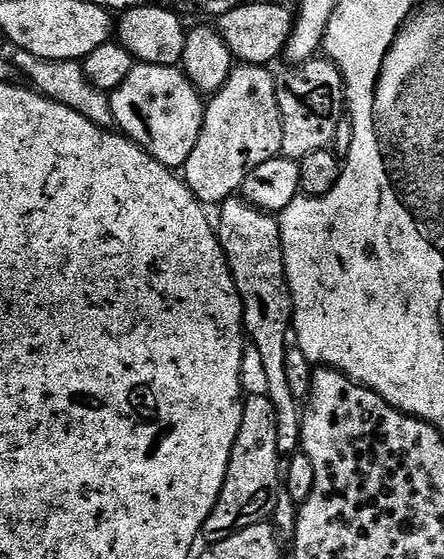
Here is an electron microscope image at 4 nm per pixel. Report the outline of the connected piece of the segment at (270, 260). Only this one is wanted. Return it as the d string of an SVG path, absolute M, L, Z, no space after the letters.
M242 196L228 197L218 206L217 232L219 242L225 251L225 259L229 263L229 271L233 275L233 283L237 283L237 291L243 304L243 328L246 340L261 354L261 362L269 381L266 397L273 403L273 411L277 419L277 451L280 455L294 455L301 449L301 431L303 430L303 415L300 402L295 400L295 393L289 387L289 378L285 375L285 359L289 352L289 334L293 329L295 304L291 298L291 288L287 282L283 244L278 220L270 213L263 213L253 207Z

